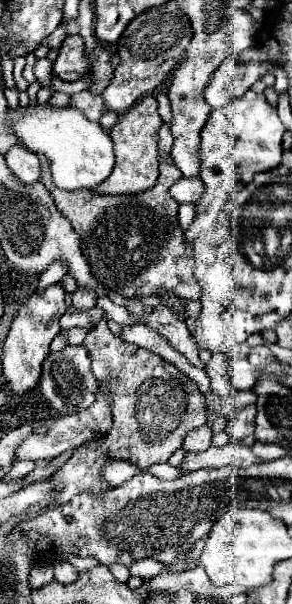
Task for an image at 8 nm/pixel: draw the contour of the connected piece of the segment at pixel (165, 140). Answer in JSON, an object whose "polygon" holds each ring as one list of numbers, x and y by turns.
{"polygon":[[162,124,162,130,160,130,160,144,158,144,158,154,160,158,168,158,170,156,170,148,172,148,172,134,170,134,170,126,168,124]]}

